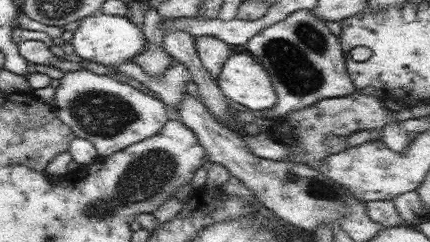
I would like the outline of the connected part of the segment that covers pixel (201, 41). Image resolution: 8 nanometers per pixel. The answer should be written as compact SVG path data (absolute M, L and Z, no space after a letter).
M203 35L195 39L195 46L205 70L215 81L218 81L223 65L233 55L232 50L229 49L229 44L221 39Z

